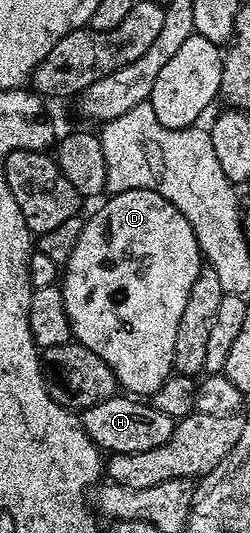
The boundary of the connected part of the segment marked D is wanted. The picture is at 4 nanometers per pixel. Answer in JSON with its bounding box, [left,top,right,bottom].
[61,190,201,396]

